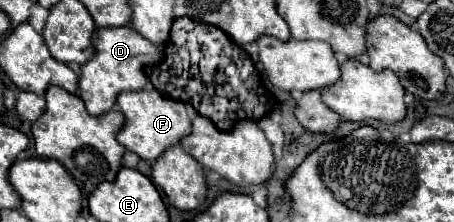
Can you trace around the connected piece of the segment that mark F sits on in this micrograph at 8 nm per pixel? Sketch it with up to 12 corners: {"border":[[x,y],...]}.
{"border":[[157,89],[121,93],[117,141],[153,163],[191,131],[189,107]]}

